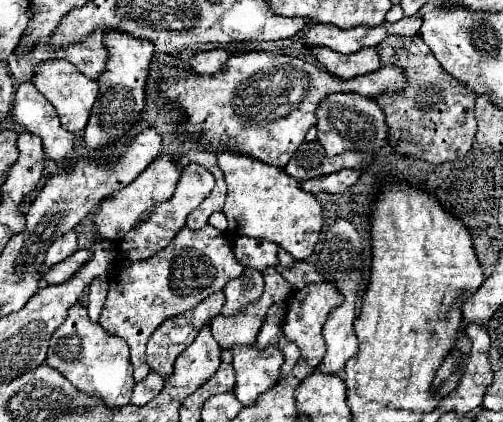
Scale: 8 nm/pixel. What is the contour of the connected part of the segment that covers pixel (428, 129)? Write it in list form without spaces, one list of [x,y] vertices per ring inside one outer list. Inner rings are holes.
[[[389,36],[381,48],[381,64],[395,64],[407,72],[407,90],[397,96],[377,96],[389,124],[389,144],[397,154],[421,158],[429,164],[443,164],[447,160],[463,158],[477,132],[473,116],[475,92],[463,82],[449,76],[421,36]]]

